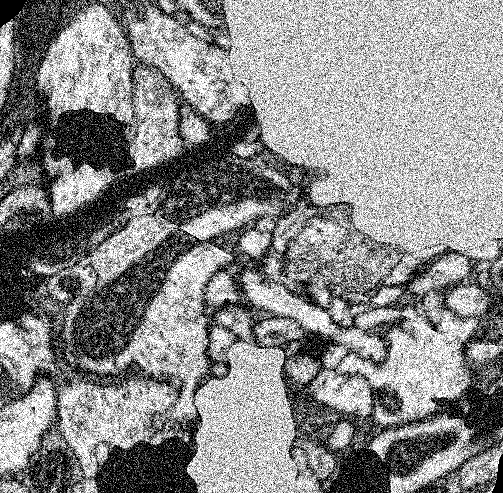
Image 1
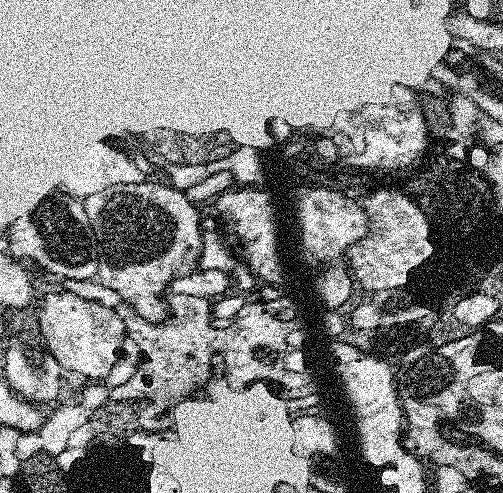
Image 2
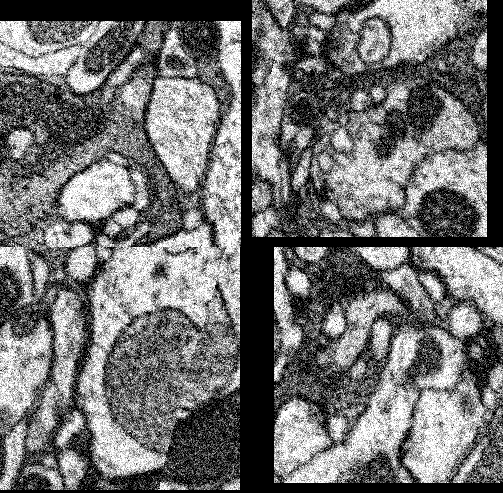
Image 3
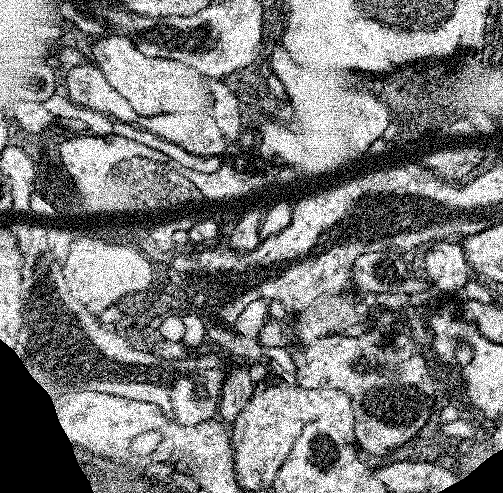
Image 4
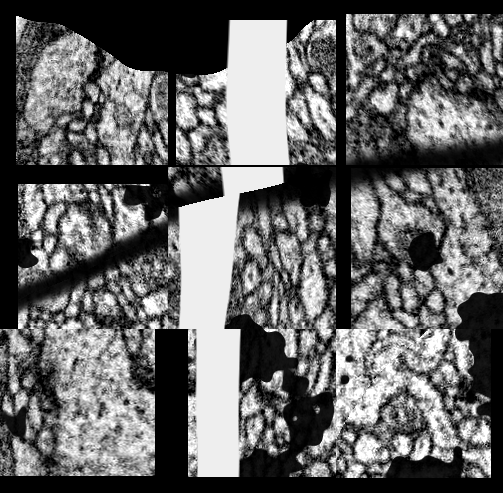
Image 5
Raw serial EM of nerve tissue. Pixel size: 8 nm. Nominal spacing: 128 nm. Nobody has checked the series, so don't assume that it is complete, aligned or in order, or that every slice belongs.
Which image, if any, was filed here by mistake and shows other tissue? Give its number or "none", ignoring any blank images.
5

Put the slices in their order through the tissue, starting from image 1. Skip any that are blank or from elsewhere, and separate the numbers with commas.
1, 4, 3, 2

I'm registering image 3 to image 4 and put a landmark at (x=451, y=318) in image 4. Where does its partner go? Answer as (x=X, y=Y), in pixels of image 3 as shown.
(x=362, y=43)

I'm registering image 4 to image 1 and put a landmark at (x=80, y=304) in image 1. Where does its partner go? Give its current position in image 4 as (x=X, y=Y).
(x=394, y=246)

